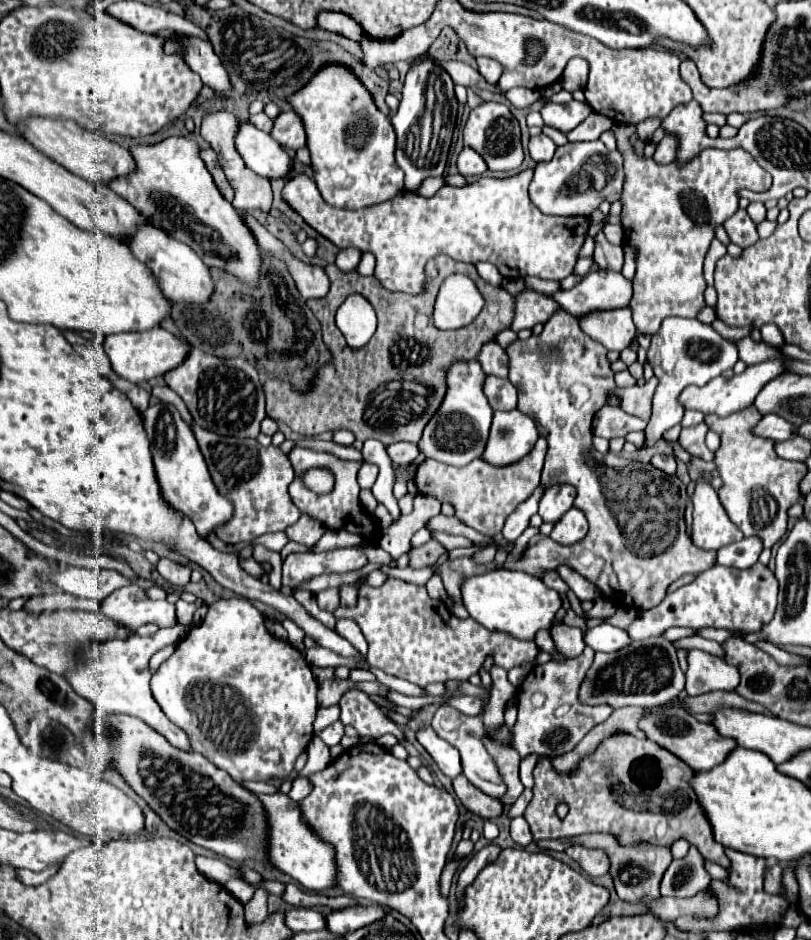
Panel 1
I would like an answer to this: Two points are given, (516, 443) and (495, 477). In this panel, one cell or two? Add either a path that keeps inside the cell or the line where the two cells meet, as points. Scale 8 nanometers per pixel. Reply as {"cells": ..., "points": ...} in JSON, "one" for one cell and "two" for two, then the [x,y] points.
{"cells":"two","points":[[481,457],[491,466],[506,468],[507,466],[516,465],[517,462],[520,462],[532,453],[540,437]]}

